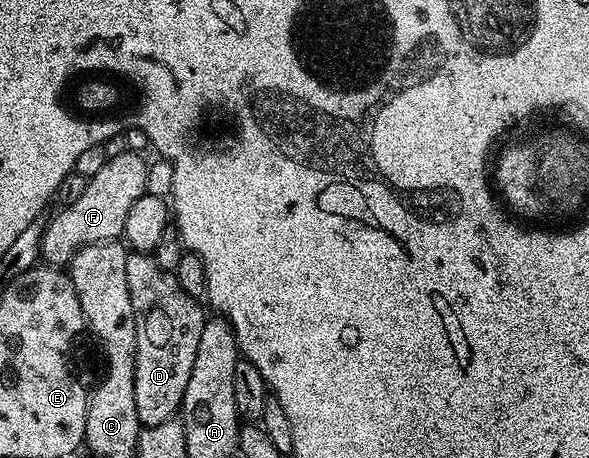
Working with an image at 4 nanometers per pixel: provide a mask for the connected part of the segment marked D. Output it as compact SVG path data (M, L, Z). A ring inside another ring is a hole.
M128 253L125 280L129 280L129 300L133 300L137 328L133 396L139 425L144 428L163 424L180 413L205 313L199 307L200 299L189 296L174 273L163 271L150 253Z

